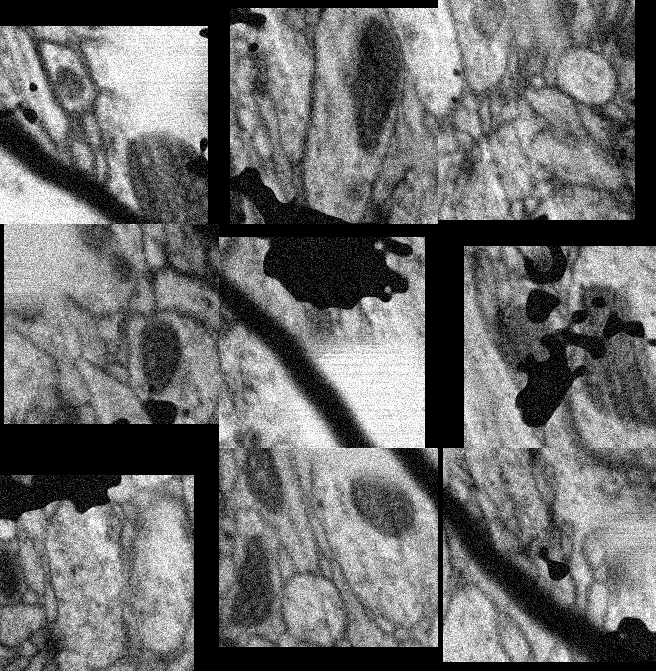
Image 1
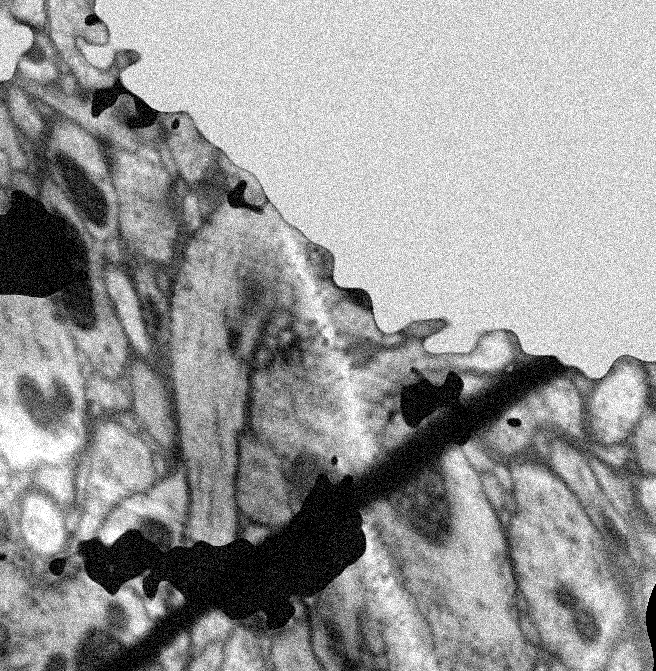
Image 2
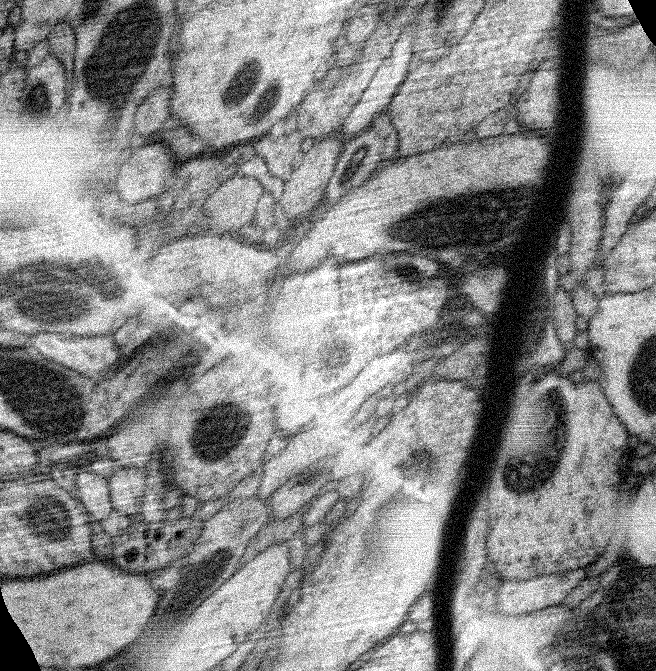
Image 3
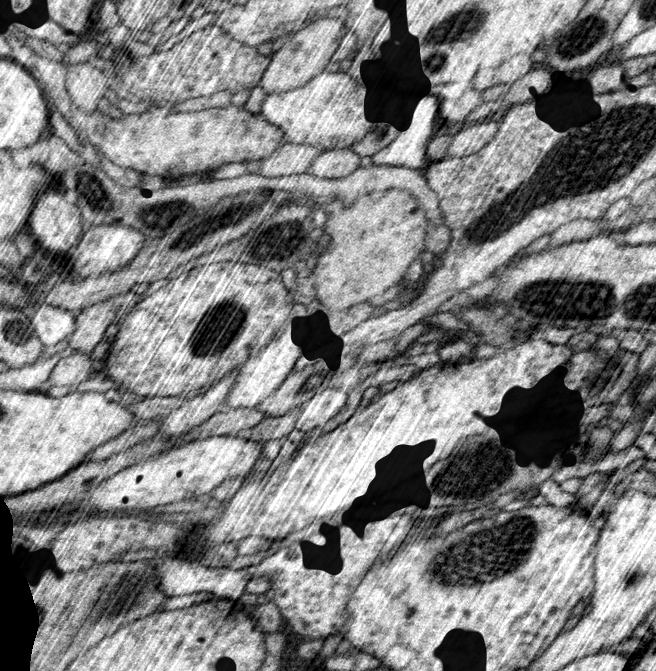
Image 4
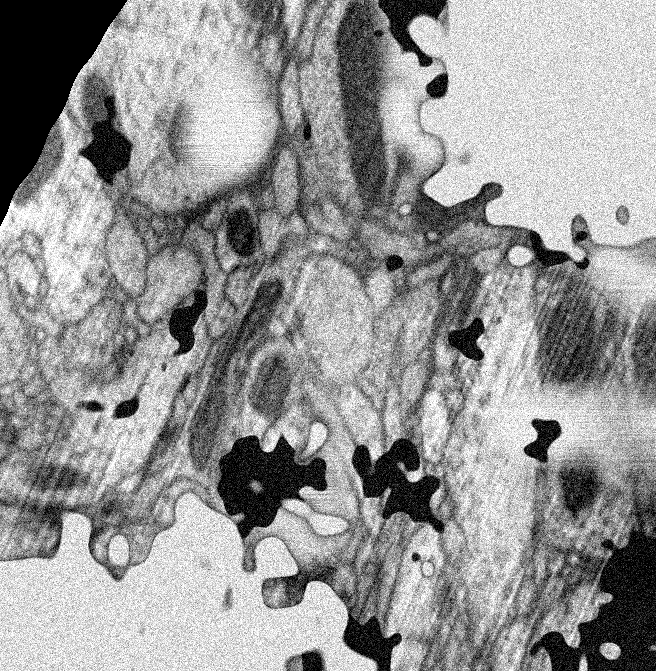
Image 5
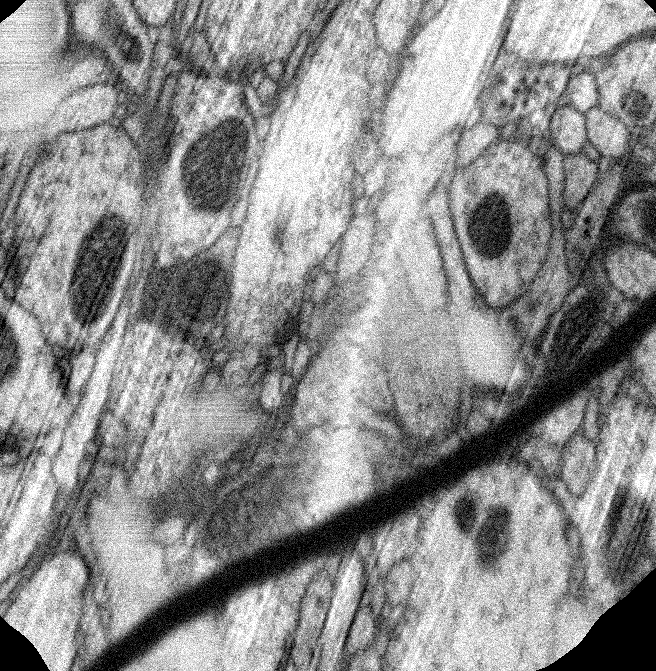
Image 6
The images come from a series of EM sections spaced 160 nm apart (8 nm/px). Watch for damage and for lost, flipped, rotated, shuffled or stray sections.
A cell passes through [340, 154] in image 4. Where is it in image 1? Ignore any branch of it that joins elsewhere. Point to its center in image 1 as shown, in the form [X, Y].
[224, 429]

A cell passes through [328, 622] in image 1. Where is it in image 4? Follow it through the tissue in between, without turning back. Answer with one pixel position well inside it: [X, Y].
[104, 249]

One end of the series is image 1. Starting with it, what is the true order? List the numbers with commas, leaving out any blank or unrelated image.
1, 4, 5, 6, 3, 2

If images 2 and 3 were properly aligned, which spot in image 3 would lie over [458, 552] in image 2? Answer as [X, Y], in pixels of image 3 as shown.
[349, 610]

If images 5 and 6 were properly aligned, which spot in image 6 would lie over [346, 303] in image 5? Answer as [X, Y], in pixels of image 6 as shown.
[411, 397]

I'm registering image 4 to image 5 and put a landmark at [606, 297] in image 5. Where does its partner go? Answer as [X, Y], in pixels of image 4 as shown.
[517, 485]

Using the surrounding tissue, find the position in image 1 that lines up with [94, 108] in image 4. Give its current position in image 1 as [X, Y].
[117, 670]

